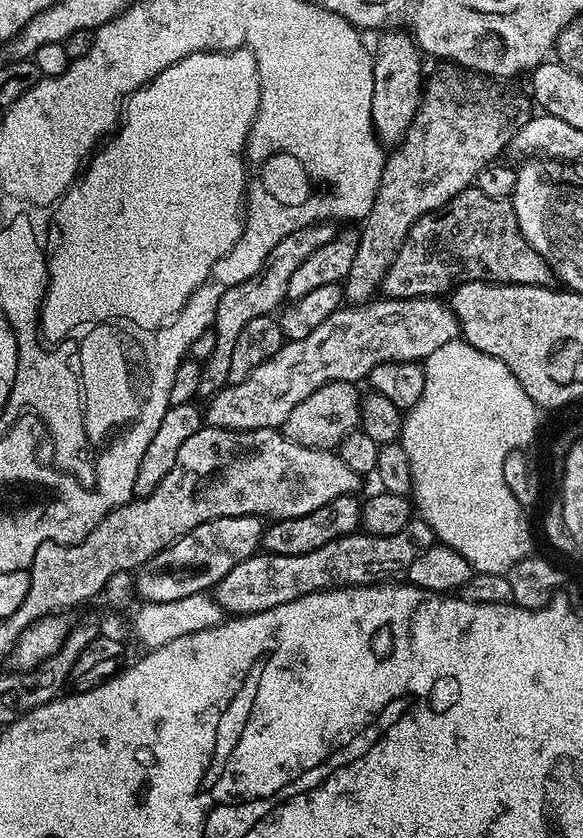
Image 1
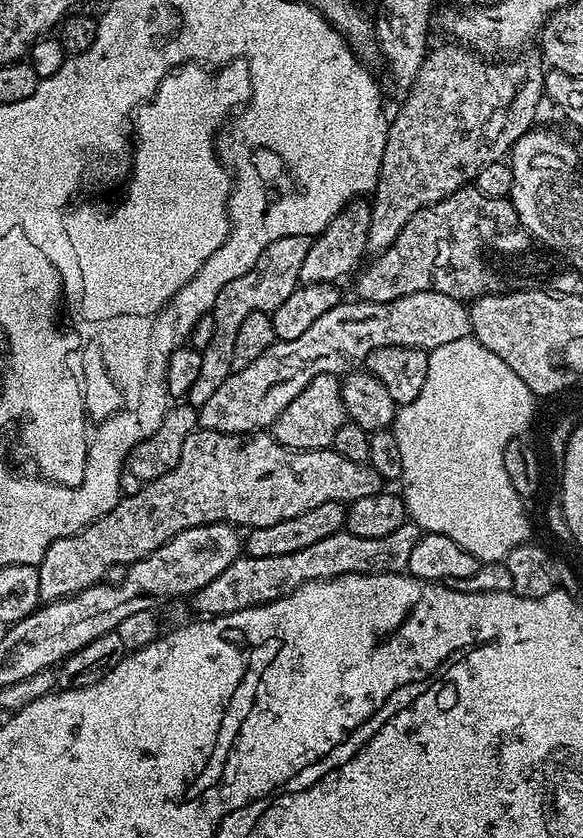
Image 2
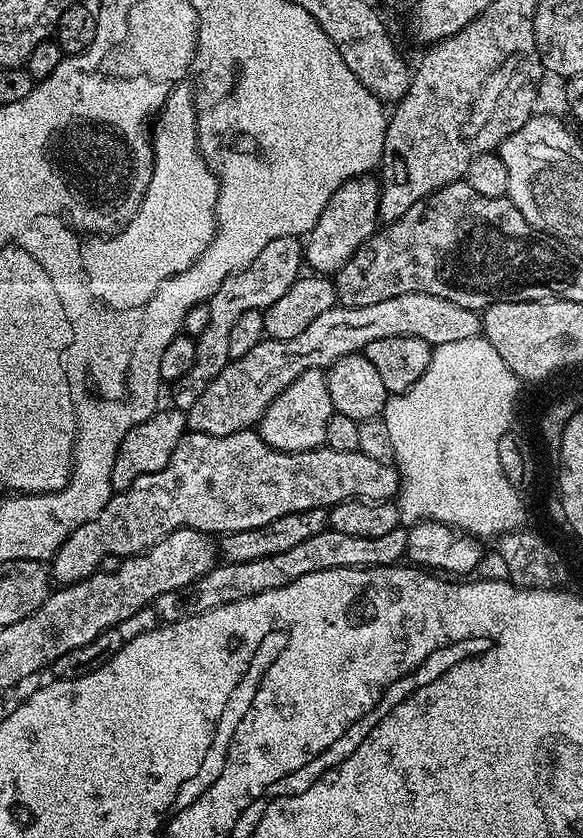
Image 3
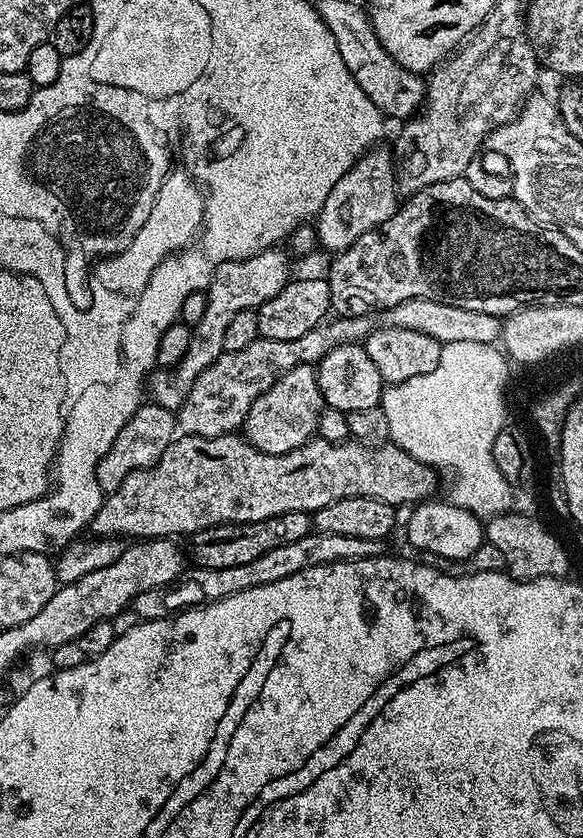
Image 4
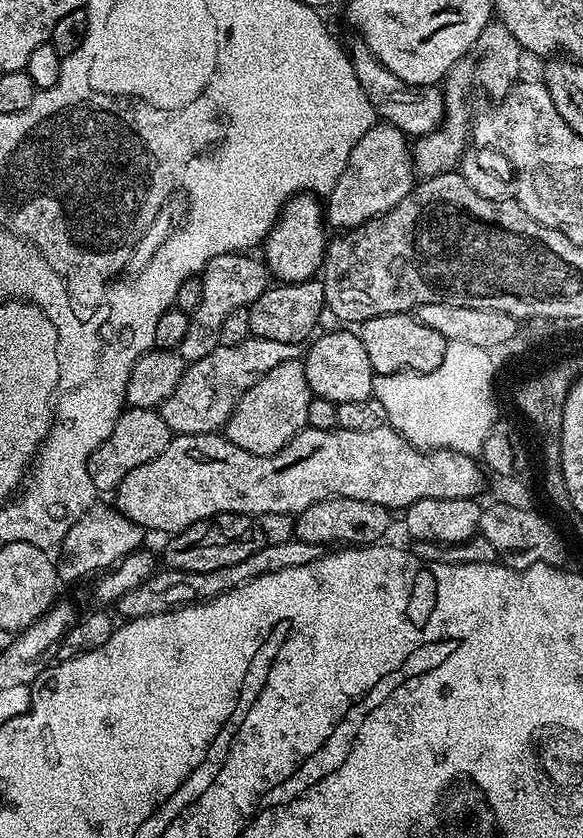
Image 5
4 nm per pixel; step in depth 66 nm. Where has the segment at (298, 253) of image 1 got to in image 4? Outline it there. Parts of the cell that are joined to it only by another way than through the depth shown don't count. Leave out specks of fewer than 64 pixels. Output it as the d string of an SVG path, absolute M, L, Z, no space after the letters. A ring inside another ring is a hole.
M280 246L267 248L265 252L259 252L245 260L222 262L216 268L212 285L206 290L208 294L206 314L202 314L202 322L198 322L192 328L190 350L186 350L179 364L153 371L146 381L146 392L151 403L179 410L186 402L194 382L198 382L198 374L202 374L202 370L209 368L225 351L222 337L226 335L226 326L230 326L230 318L234 318L234 314L238 314L238 310L243 308L259 308L262 302L274 298L278 290L286 287L290 279L289 253L287 251L284 253L282 249Z

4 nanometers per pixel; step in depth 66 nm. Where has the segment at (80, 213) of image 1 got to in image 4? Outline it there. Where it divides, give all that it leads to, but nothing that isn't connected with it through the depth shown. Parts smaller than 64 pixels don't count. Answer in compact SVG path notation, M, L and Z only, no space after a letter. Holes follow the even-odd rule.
M174 170L170 174L168 184L164 184L164 192L160 192L160 200L156 200L156 212L152 212L152 220L144 224L144 232L140 232L140 240L132 244L132 252L124 252L120 260L109 260L100 269L100 277L108 287L130 290L139 288L152 272L152 264L168 252L168 248L176 248L176 244L184 244L184 240L198 235L204 223L204 201L206 197L199 184L187 171Z

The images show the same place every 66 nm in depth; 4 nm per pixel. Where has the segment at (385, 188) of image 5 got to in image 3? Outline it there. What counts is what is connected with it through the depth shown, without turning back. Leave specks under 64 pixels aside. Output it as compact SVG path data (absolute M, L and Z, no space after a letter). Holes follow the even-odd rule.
M371 175L355 176L352 180L347 180L340 186L335 194L330 198L326 210L322 210L322 218L314 226L314 230L309 232L306 243L303 245L303 263L308 264L313 273L316 274L335 274L350 262L352 257L362 245L367 244L378 231L378 221L380 220L380 182L379 179Z

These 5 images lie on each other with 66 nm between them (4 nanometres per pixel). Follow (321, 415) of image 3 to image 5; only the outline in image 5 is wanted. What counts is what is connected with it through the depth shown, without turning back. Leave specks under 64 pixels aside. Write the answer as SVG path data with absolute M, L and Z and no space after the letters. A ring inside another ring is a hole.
M300 360L282 362L282 366L274 366L270 374L254 382L254 386L250 386L250 390L240 396L222 434L234 442L234 446L250 454L272 456L308 427L308 404L313 399L303 363Z

